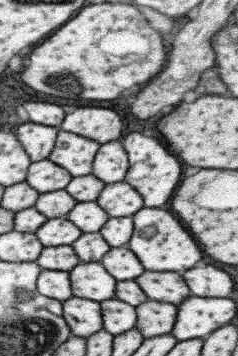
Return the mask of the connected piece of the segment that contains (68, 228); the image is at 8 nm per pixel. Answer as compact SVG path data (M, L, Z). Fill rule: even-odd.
M66 217L47 219L35 234L44 247L72 246L82 231Z

